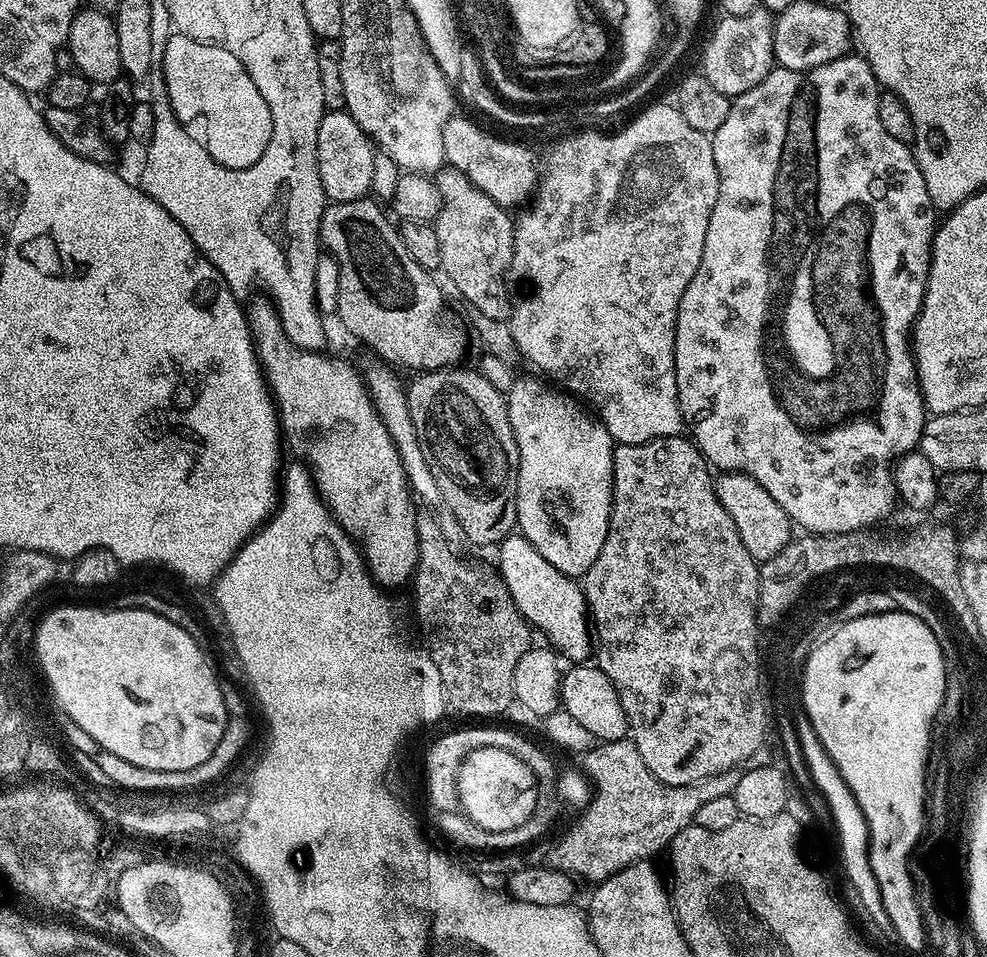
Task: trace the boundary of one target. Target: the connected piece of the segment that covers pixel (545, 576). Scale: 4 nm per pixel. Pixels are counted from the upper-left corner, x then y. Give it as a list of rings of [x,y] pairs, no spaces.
[[[509,534],[500,541],[500,569],[498,575],[504,581],[514,606],[537,633],[544,632],[549,645],[568,662],[584,662],[594,648],[594,636],[590,631],[588,603],[584,601],[584,589],[573,577],[554,570],[525,536]]]

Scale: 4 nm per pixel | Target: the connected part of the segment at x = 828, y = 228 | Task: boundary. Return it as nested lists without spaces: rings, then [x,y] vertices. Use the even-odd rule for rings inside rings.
[[[849,54],[838,58],[834,62],[826,62],[826,66],[818,66],[814,70],[795,72],[779,66],[773,67],[772,73],[754,90],[746,90],[746,94],[735,97],[730,106],[730,114],[726,114],[726,122],[718,126],[718,130],[711,133],[710,139],[714,150],[714,166],[718,166],[720,175],[720,190],[718,202],[714,206],[714,214],[710,216],[710,230],[706,232],[706,246],[702,248],[702,262],[698,262],[698,270],[694,270],[694,278],[690,278],[690,286],[686,286],[686,294],[682,294],[682,302],[678,306],[678,318],[676,319],[676,341],[674,342],[674,366],[676,367],[676,381],[678,382],[678,402],[680,413],[684,416],[684,422],[691,439],[694,441],[705,461],[713,469],[721,473],[745,472],[754,477],[766,492],[786,510],[786,514],[793,525],[800,524],[805,533],[821,536],[822,534],[842,534],[853,532],[859,528],[870,528],[881,523],[880,519],[898,504],[896,494],[896,477],[893,465],[907,452],[917,451],[920,435],[924,429],[926,409],[924,396],[920,393],[920,383],[916,381],[916,361],[912,358],[912,325],[916,322],[916,316],[920,313],[920,307],[924,301],[924,291],[928,281],[928,263],[932,260],[932,238],[936,235],[938,227],[938,213],[936,207],[930,202],[930,194],[926,194],[926,182],[922,178],[922,170],[916,165],[916,157],[913,149],[893,138],[882,126],[882,118],[878,116],[878,106],[882,95],[882,85],[876,79],[874,70],[868,61],[860,54]]]

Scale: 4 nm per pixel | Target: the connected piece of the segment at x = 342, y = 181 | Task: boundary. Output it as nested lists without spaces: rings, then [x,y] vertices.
[[[347,110],[325,111],[322,122],[318,126],[318,174],[322,178],[322,190],[325,197],[331,203],[341,204],[351,200],[362,200],[371,193],[375,156],[372,141],[368,139],[362,126],[358,126],[358,122],[354,122],[354,118]]]

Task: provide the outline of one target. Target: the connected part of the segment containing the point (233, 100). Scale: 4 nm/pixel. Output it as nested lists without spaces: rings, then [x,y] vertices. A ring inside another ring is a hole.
[[[173,31],[171,35],[172,37],[167,37],[164,40],[164,81],[174,114],[180,119],[180,123],[184,125],[185,129],[204,145],[204,149],[210,154],[213,164],[221,164],[224,168],[249,168],[254,166],[254,162],[258,162],[258,158],[262,158],[272,133],[270,106],[266,106],[266,98],[262,98],[262,90],[258,90],[258,86],[254,86],[254,78],[250,78],[250,74],[246,74],[242,62],[238,62],[238,58],[234,58],[234,54],[230,54],[230,50],[226,50],[217,44],[203,44],[194,38],[183,36],[181,32]]]

